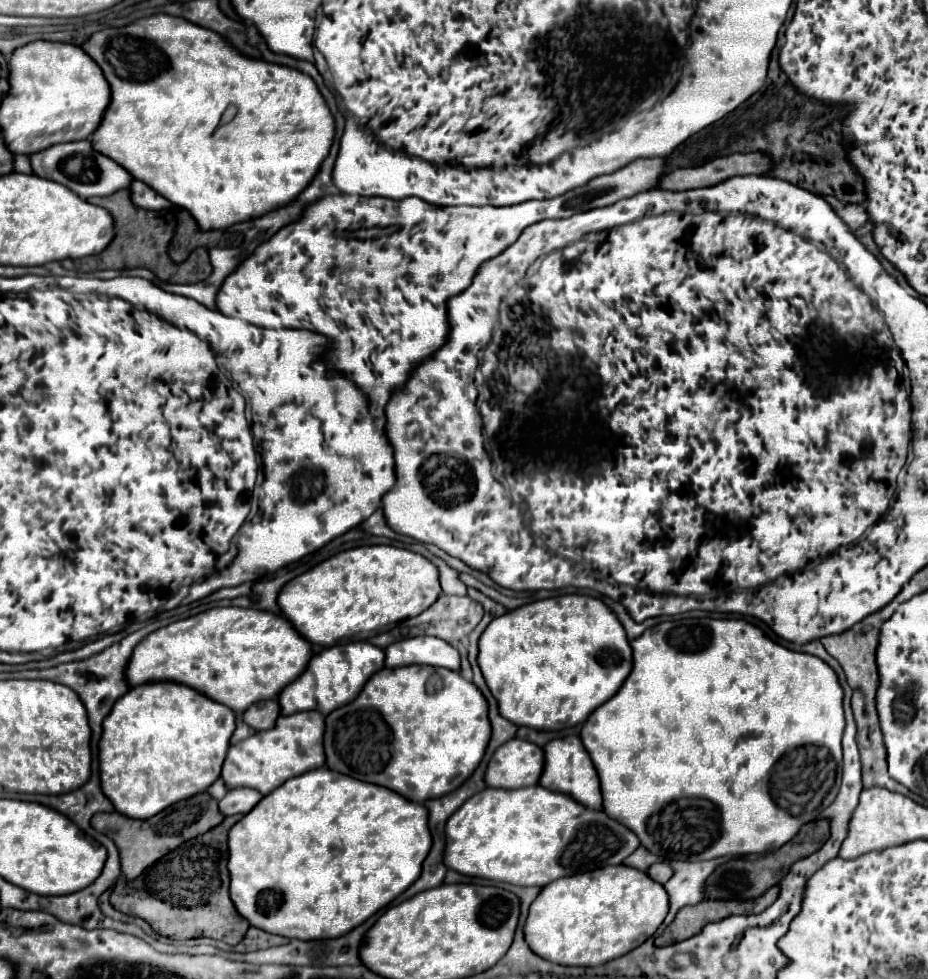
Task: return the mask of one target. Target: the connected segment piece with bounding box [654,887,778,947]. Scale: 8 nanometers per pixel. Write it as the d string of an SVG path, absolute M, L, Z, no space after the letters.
M772 887L764 895L756 899L748 899L748 901L708 901L704 899L698 905L682 907L678 915L674 917L674 921L668 925L668 929L660 937L656 937L654 945L666 947L666 945L674 945L678 941L690 939L696 933L700 933L706 923L722 921L728 915L760 913L768 909L776 901L776 897L778 897L778 887Z

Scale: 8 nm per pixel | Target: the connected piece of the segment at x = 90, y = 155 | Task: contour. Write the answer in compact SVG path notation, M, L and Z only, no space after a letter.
M82 139L82 141L70 141L70 143L58 143L52 147L46 147L34 155L30 155L30 165L34 175L56 181L68 189L72 189L78 197L88 199L94 195L110 195L116 193L118 189L124 189L130 185L132 177L120 167L116 165L112 159L96 153L90 145L90 139Z

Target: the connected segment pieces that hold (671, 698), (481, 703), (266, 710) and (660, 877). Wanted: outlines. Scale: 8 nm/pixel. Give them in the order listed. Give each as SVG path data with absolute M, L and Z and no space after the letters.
M678 619L664 621L644 631L632 643L634 665L618 695L596 707L582 725L580 737L590 753L598 771L604 811L624 827L628 827L640 839L640 845L650 853L660 855L668 861L708 861L724 855L750 855L770 853L786 845L802 825L816 819L838 793L842 773L842 733L844 733L844 711L842 711L842 687L836 673L820 657L810 653L790 651L772 639L768 639L756 625L744 619Z
M406 665L400 669L380 669L376 671L368 683L364 685L364 689L360 691L360 695L350 701L348 705L332 711L326 717L326 731L324 731L324 753L326 753L326 767L332 771L338 771L342 775L348 775L352 779L358 781L366 781L366 783L374 783L380 787L386 787L402 797L406 797L408 801L414 803L424 803L428 799L436 799L442 795L452 793L454 789L458 789L470 775L472 771L478 767L478 763L482 761L482 755L486 751L486 745L490 741L490 725L488 725L488 705L486 699L482 697L482 693L476 689L476 685L472 685L470 681L466 681L464 677L460 677L460 673L456 671L448 671L448 669L436 669L436 667L428 667L428 665Z
M268 699L268 701L260 701L256 705L252 705L246 713L244 713L244 723L256 731L262 729L272 729L272 725L276 723L280 715L280 705L276 699Z
M662 861L662 863L656 863L656 865L652 865L648 871L646 871L654 881L658 881L660 885L664 885L670 877L672 877L672 869L670 869L670 865L666 863L666 861Z

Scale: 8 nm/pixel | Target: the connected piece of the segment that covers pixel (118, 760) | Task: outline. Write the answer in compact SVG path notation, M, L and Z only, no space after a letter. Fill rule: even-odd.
M146 683L128 689L124 697L116 701L112 713L104 719L100 737L100 787L112 801L120 815L130 819L150 819L166 807L204 793L218 777L230 737L236 729L232 709L200 695L198 691L178 683Z

